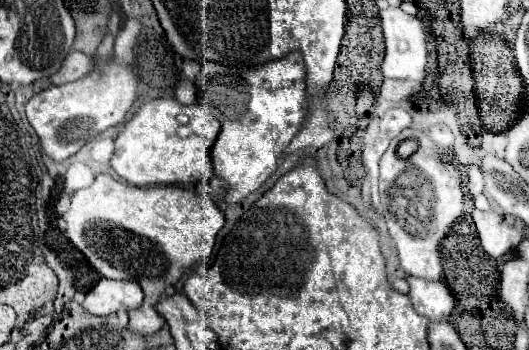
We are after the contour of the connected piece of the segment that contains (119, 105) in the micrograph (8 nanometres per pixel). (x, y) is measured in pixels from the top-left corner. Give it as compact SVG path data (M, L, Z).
M114 61L98 63L94 71L74 83L54 85L36 93L26 105L28 123L40 137L44 155L54 161L64 161L82 149L96 135L112 125L124 121L130 105L136 99L136 79L128 67L114 65Z

